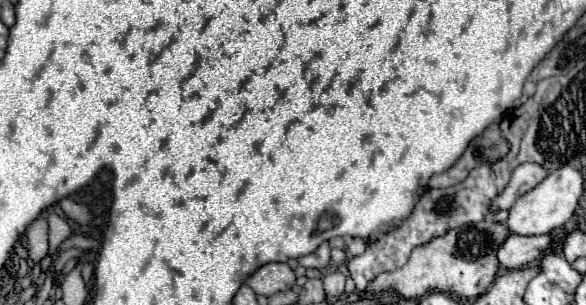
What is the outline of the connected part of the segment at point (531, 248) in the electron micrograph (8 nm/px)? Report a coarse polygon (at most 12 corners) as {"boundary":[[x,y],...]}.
{"boundary":[[509,235],[497,249],[501,269],[521,269],[549,249],[551,237]]}

